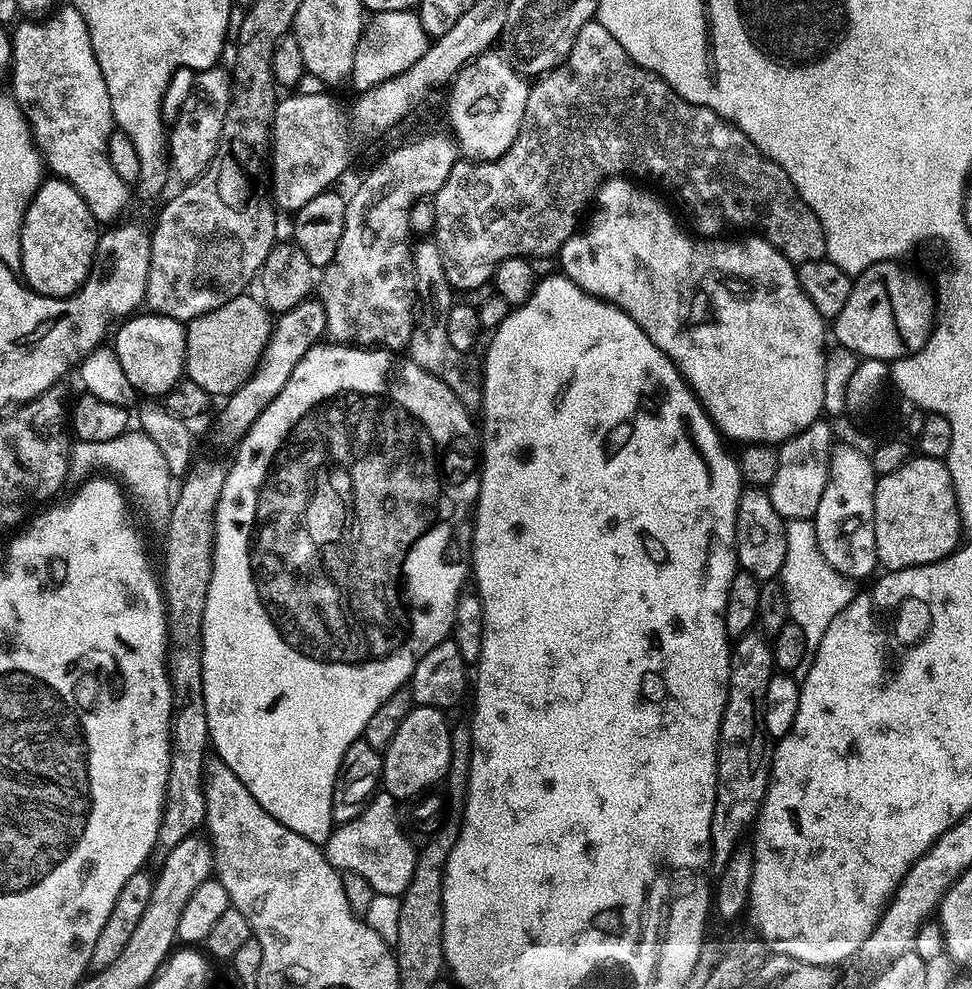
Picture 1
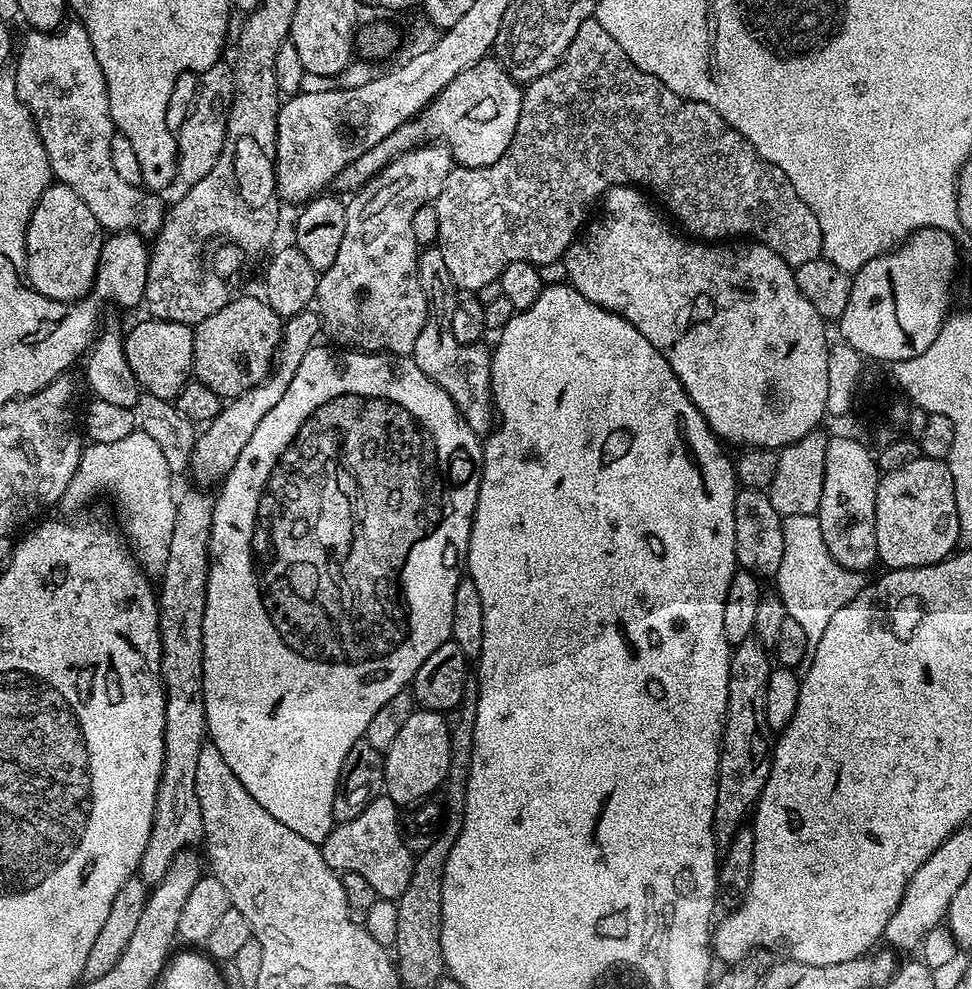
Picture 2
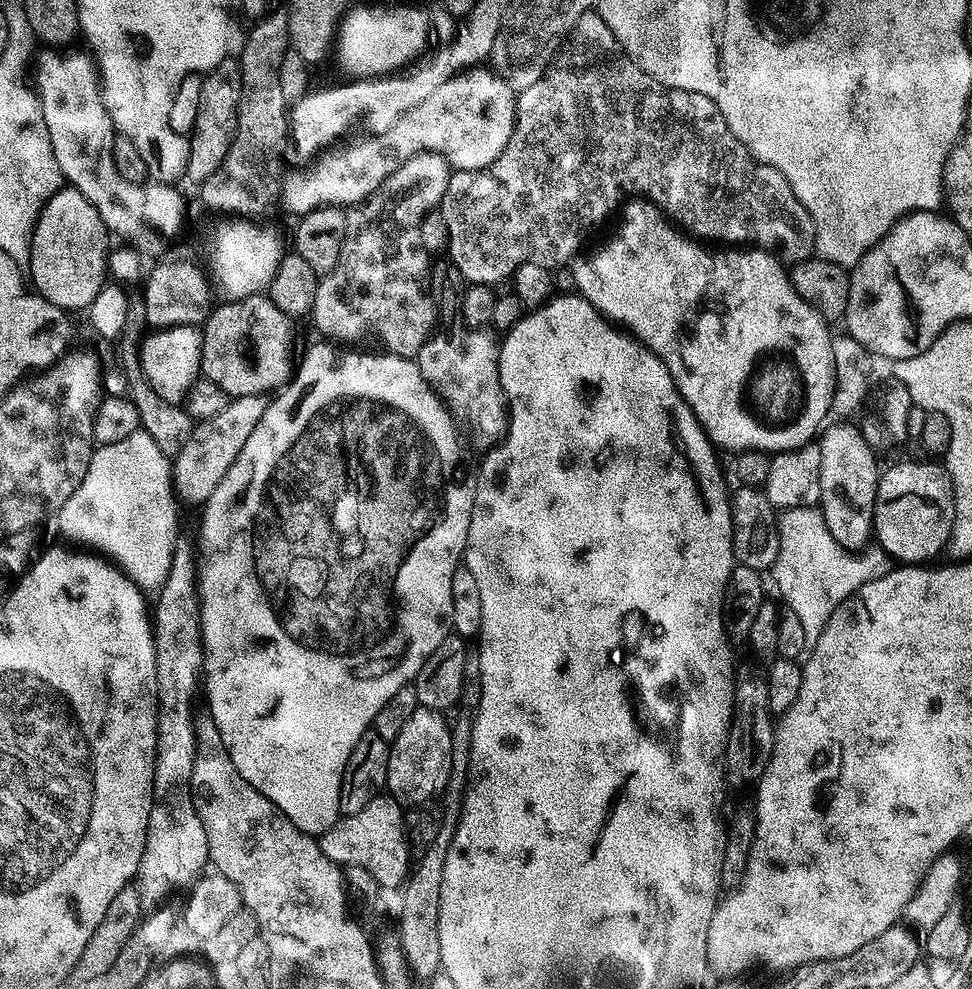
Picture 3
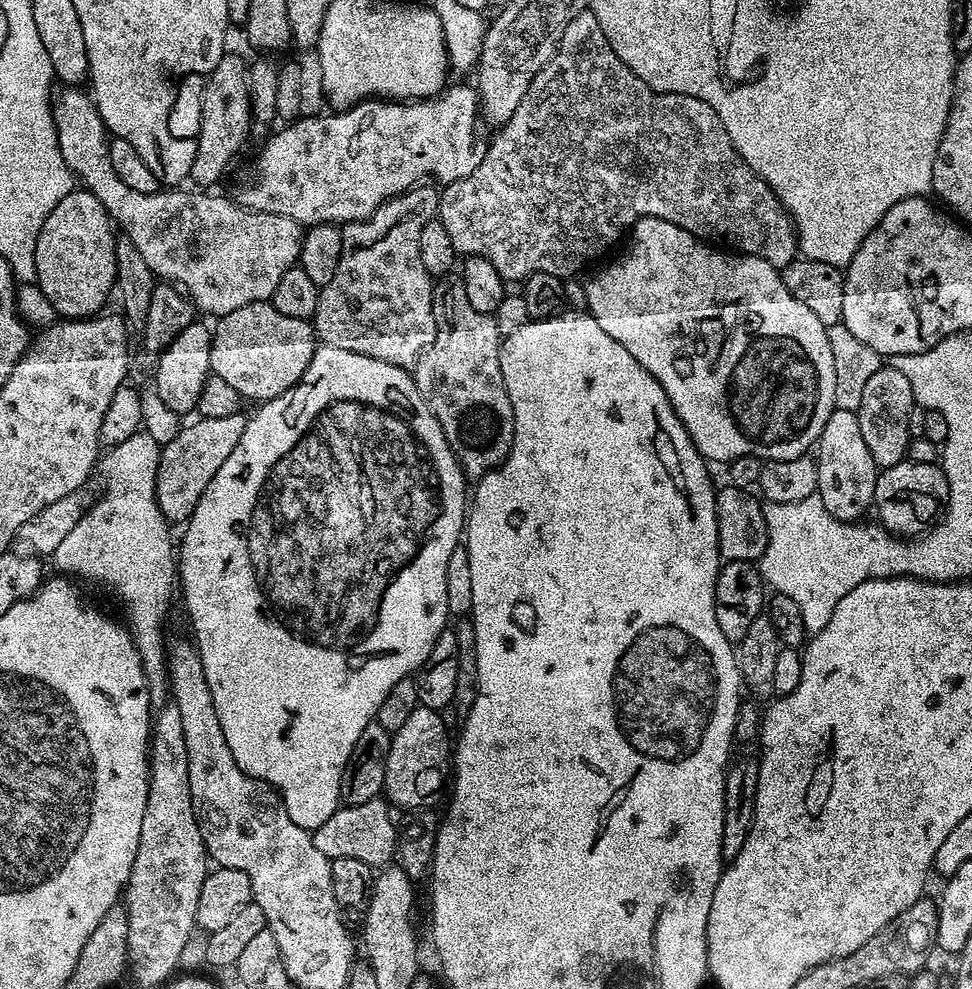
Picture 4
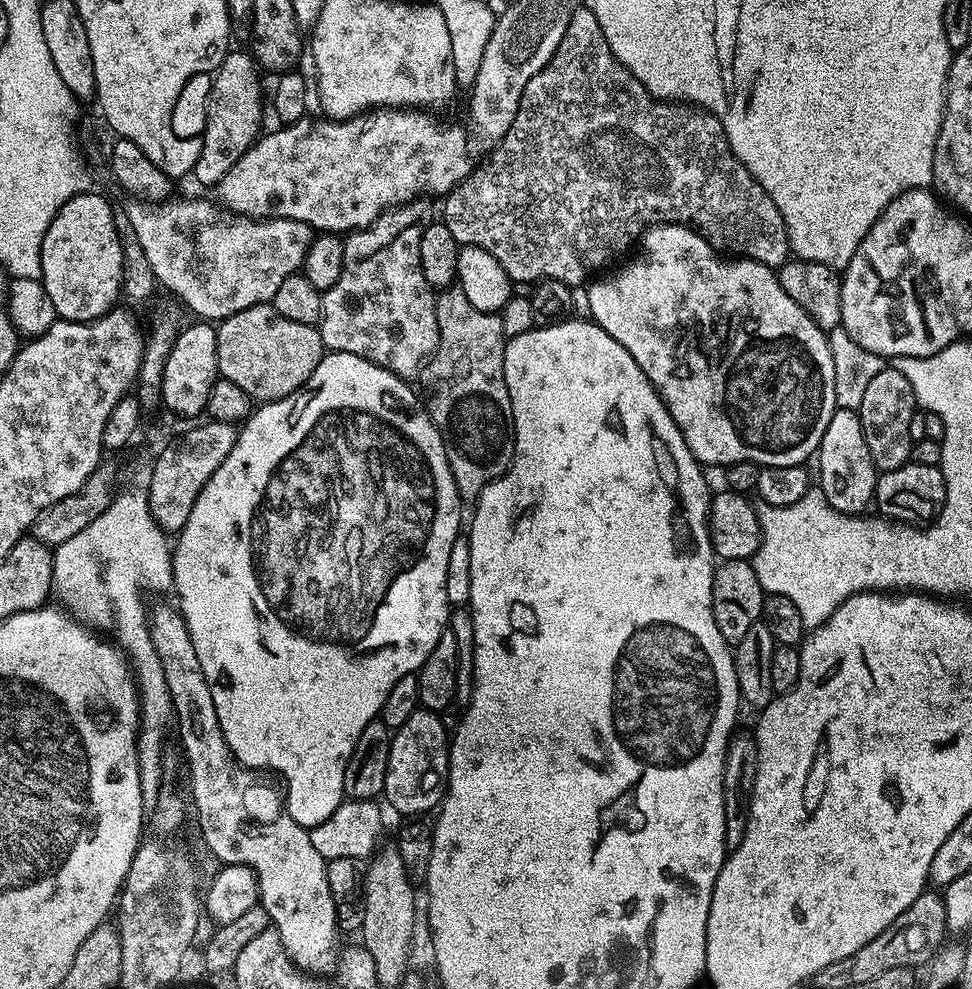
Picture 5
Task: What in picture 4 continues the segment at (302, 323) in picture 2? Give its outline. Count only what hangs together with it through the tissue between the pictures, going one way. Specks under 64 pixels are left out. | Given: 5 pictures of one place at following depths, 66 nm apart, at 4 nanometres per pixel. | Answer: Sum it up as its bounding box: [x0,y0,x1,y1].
[156,411,248,525]

